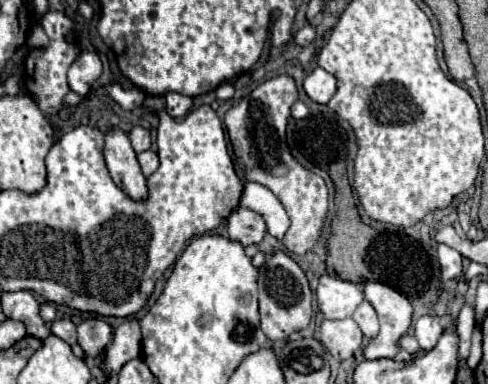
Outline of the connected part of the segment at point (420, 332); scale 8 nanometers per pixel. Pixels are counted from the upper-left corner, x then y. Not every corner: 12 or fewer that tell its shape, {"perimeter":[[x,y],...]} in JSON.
{"perimeter":[[421,316],[415,336],[423,350],[433,350],[443,326]]}

